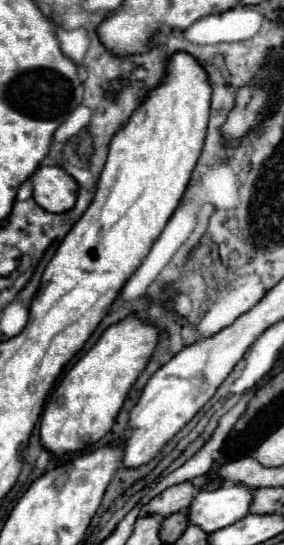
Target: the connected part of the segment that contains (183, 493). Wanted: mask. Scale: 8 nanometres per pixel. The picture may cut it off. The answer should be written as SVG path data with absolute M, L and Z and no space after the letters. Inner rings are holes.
M182 482L176 486L166 488L162 494L152 498L146 506L142 506L140 516L160 516L166 518L174 512L184 512L190 508L192 498L194 498L194 484L192 482Z

